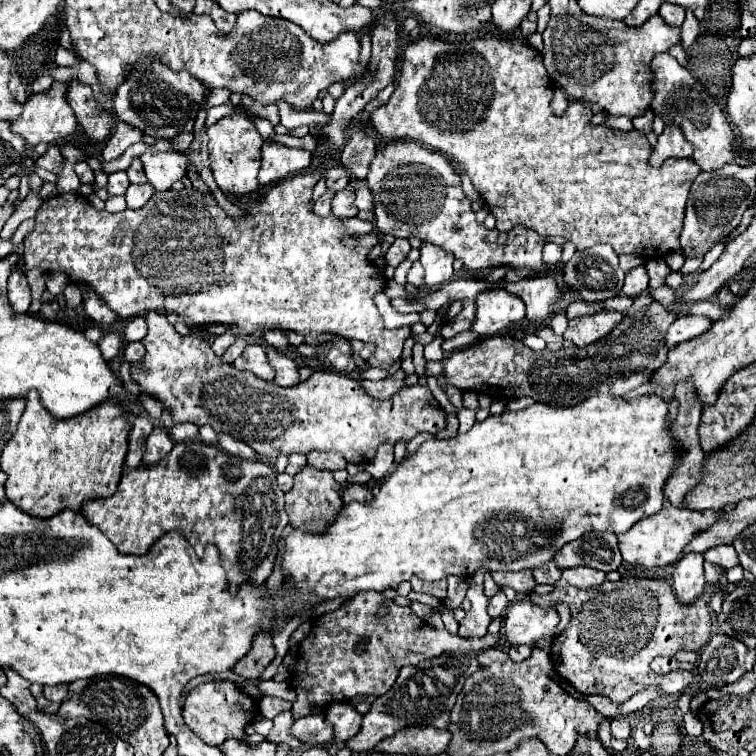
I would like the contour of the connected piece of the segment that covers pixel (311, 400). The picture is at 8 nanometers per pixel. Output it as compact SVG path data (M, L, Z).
M150 313L150 315L148 315L148 335L146 335L140 343L144 345L146 355L144 355L140 361L136 361L136 363L130 365L130 375L132 375L132 379L140 385L140 391L142 391L144 395L150 395L150 397L154 397L156 401L160 401L162 407L164 407L164 411L170 413L170 417L172 417L174 423L184 423L184 421L192 421L192 423L196 423L196 425L206 425L206 423L208 423L216 433L228 433L228 435L232 435L232 437L238 437L240 441L246 441L260 457L278 457L278 455L310 453L310 451L324 451L324 453L334 451L334 453L344 455L344 459L346 459L348 463L356 463L356 465L362 465L362 463L364 463L364 465L366 465L366 463L370 463L370 461L376 457L376 451L378 451L378 447L380 447L382 443L388 443L388 441L390 441L390 443L398 443L398 441L402 441L402 439L404 439L404 441L410 441L410 439L416 437L420 431L428 431L428 433L436 435L436 433L438 433L440 429L444 429L444 425L446 425L446 413L442 411L442 407L438 405L438 401L436 401L436 405L434 405L434 397L432 397L432 393L430 393L428 387L420 387L420 385L406 387L406 389L400 389L398 393L394 393L394 397L378 401L378 399L372 399L370 395L366 395L364 389L360 387L360 383L358 383L356 379L352 379L352 377L348 377L348 375L342 375L342 373L336 373L336 371L314 371L314 373L310 375L310 379L300 381L300 383L294 385L294 387L278 387L278 385L274 385L272 381L264 381L264 379L254 377L254 373L246 373L246 371L234 369L234 365L222 363L222 359L220 359L218 355L214 355L214 351L210 349L210 345L208 345L202 337L198 337L198 335L180 335L180 333L166 321L166 317L156 315L156 313Z

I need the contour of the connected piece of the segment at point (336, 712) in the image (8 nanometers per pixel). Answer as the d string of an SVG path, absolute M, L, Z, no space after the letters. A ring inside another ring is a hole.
M330 703L324 711L324 717L334 727L334 741L338 745L358 733L362 719L362 715L358 715L350 703Z

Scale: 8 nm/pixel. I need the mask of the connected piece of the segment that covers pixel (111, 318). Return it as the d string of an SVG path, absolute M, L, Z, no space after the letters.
M82 287L82 295L84 295L84 309L86 309L86 315L98 323L98 325L110 325L116 321L116 313L98 297L94 295L92 289L88 287Z

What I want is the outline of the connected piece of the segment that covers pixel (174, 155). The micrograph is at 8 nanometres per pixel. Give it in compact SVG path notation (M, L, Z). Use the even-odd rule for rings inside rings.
M146 151L142 157L144 173L156 191L168 191L176 181L186 177L188 159L180 151Z

